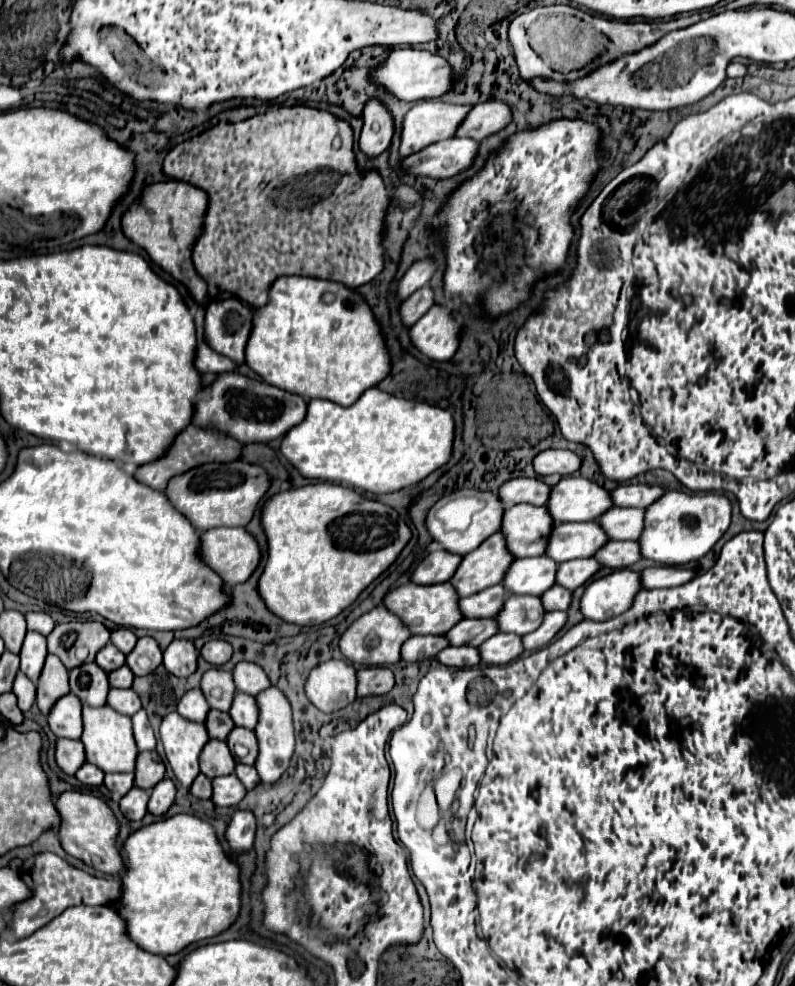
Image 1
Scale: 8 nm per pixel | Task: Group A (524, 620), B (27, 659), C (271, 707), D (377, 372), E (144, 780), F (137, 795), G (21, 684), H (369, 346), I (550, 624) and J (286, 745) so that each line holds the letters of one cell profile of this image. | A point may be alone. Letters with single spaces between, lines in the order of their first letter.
A
B
C J
D H
E
F
G
I

